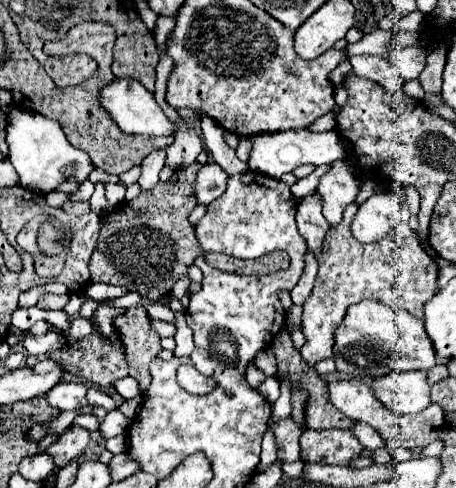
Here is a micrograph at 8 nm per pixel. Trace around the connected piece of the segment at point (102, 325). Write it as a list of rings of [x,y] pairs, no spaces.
[[[100,305],[100,307],[96,309],[94,321],[96,321],[96,325],[98,325],[98,331],[100,331],[104,337],[110,337],[110,333],[114,331],[114,329],[112,329],[112,319],[114,319],[116,315],[120,315],[120,313],[124,313],[124,309],[114,309],[114,307],[110,307],[110,305]]]

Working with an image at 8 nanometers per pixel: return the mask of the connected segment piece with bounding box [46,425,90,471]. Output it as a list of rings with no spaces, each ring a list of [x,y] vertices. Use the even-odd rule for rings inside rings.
[[[78,425],[70,427],[64,435],[60,435],[60,439],[56,439],[46,449],[54,457],[54,463],[56,463],[54,471],[64,467],[74,457],[78,457],[82,453],[82,449],[88,445],[88,441],[90,441],[90,431],[84,427],[78,427]]]

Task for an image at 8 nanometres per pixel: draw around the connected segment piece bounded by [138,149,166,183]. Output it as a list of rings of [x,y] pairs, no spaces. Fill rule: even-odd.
[[[162,149],[150,153],[141,164],[141,174],[138,183],[142,183],[142,181],[146,183],[146,179],[154,177],[154,175],[158,175],[159,181],[159,173],[164,166],[165,157],[166,153]]]

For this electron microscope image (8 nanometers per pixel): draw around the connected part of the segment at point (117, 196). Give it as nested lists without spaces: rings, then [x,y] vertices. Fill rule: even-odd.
[[[106,184],[105,197],[112,206],[120,205],[124,201],[124,187],[119,184]]]

